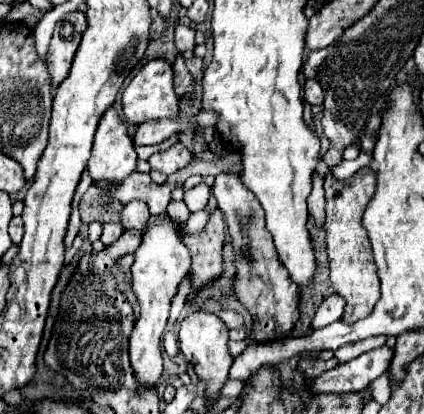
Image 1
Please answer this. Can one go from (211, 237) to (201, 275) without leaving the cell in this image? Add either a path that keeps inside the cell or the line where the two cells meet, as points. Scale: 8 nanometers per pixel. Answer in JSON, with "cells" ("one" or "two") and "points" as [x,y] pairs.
{"cells":"one","points":[[209,255]]}

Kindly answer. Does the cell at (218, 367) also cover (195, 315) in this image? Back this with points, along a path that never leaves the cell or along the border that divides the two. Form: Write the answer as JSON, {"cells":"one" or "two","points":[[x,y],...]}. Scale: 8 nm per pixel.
{"cells":"one","points":[[208,342]]}

